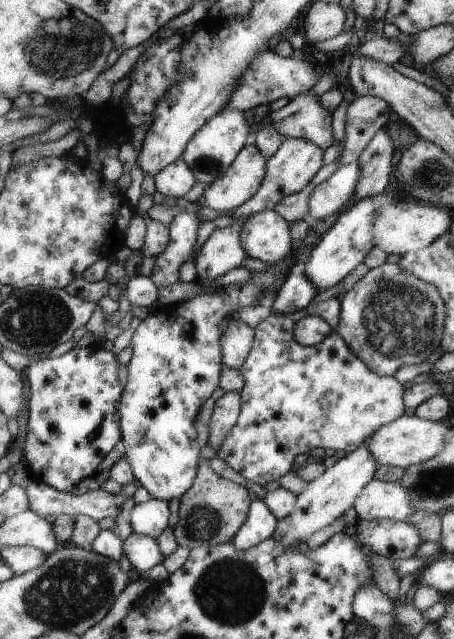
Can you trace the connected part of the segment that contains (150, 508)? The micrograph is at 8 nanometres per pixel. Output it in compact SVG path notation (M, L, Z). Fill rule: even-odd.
M152 500L135 504L131 511L130 523L134 532L156 538L168 527L169 502Z

